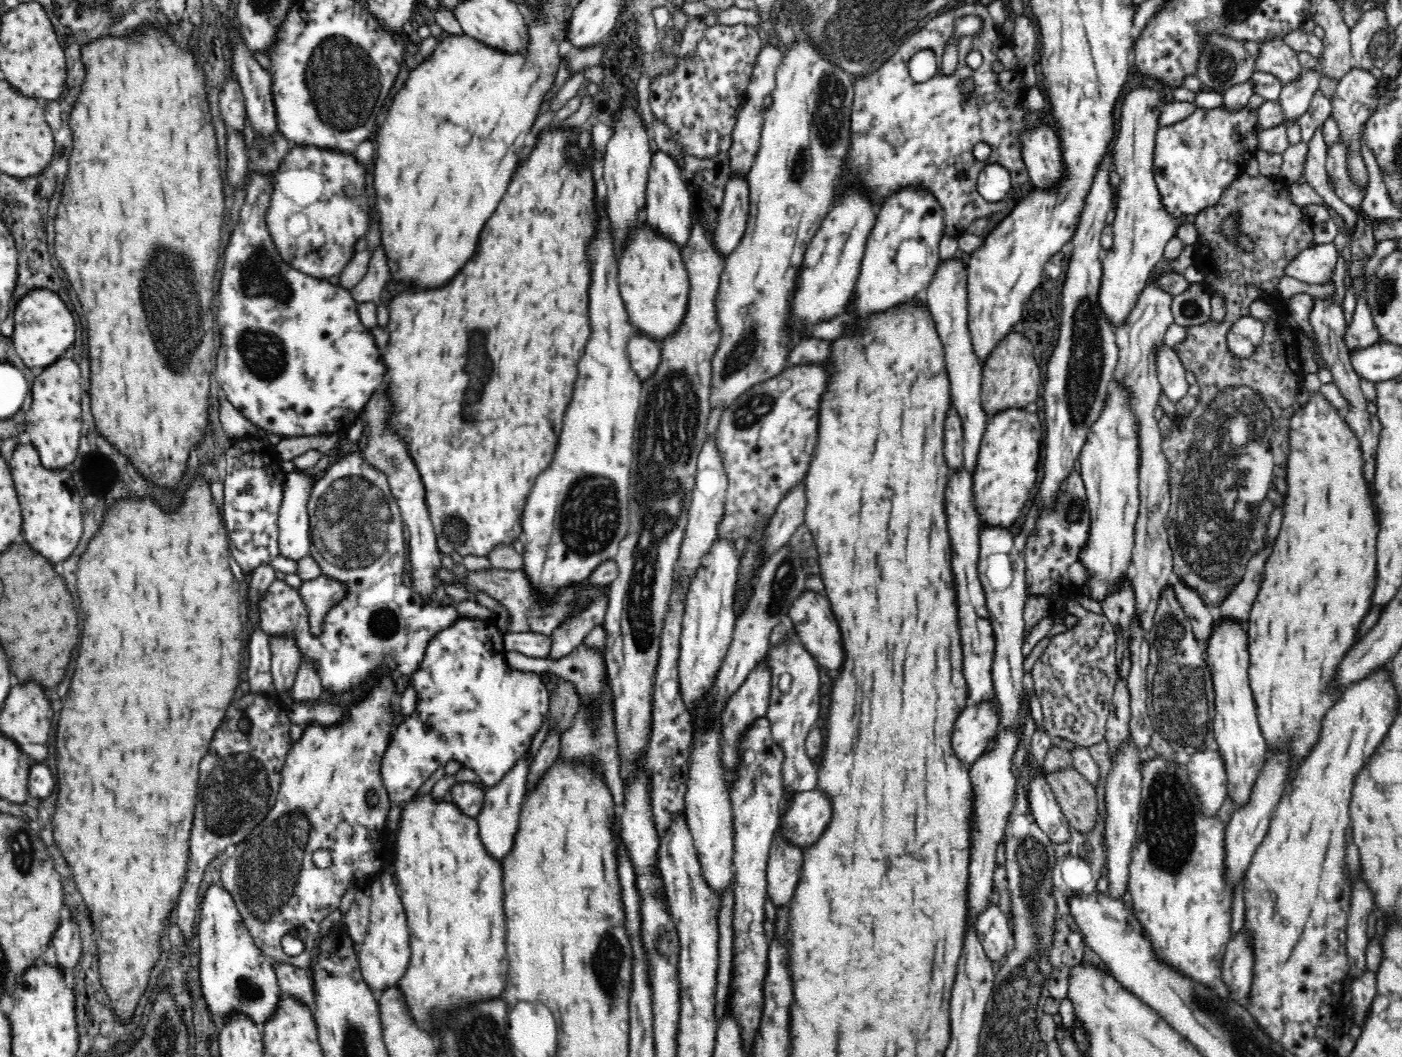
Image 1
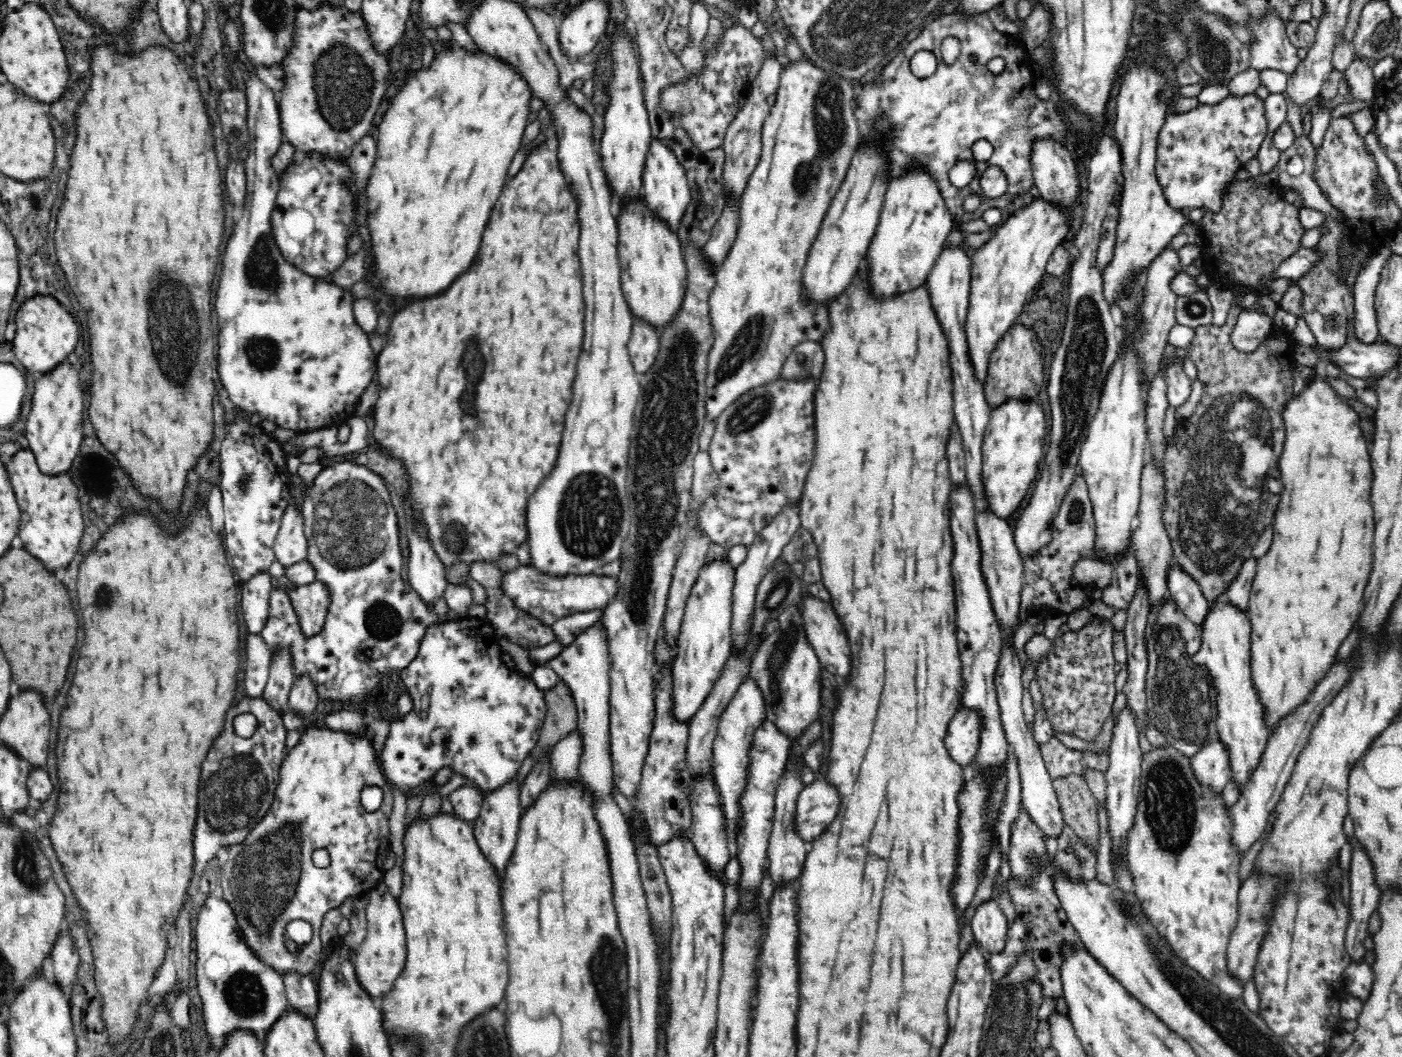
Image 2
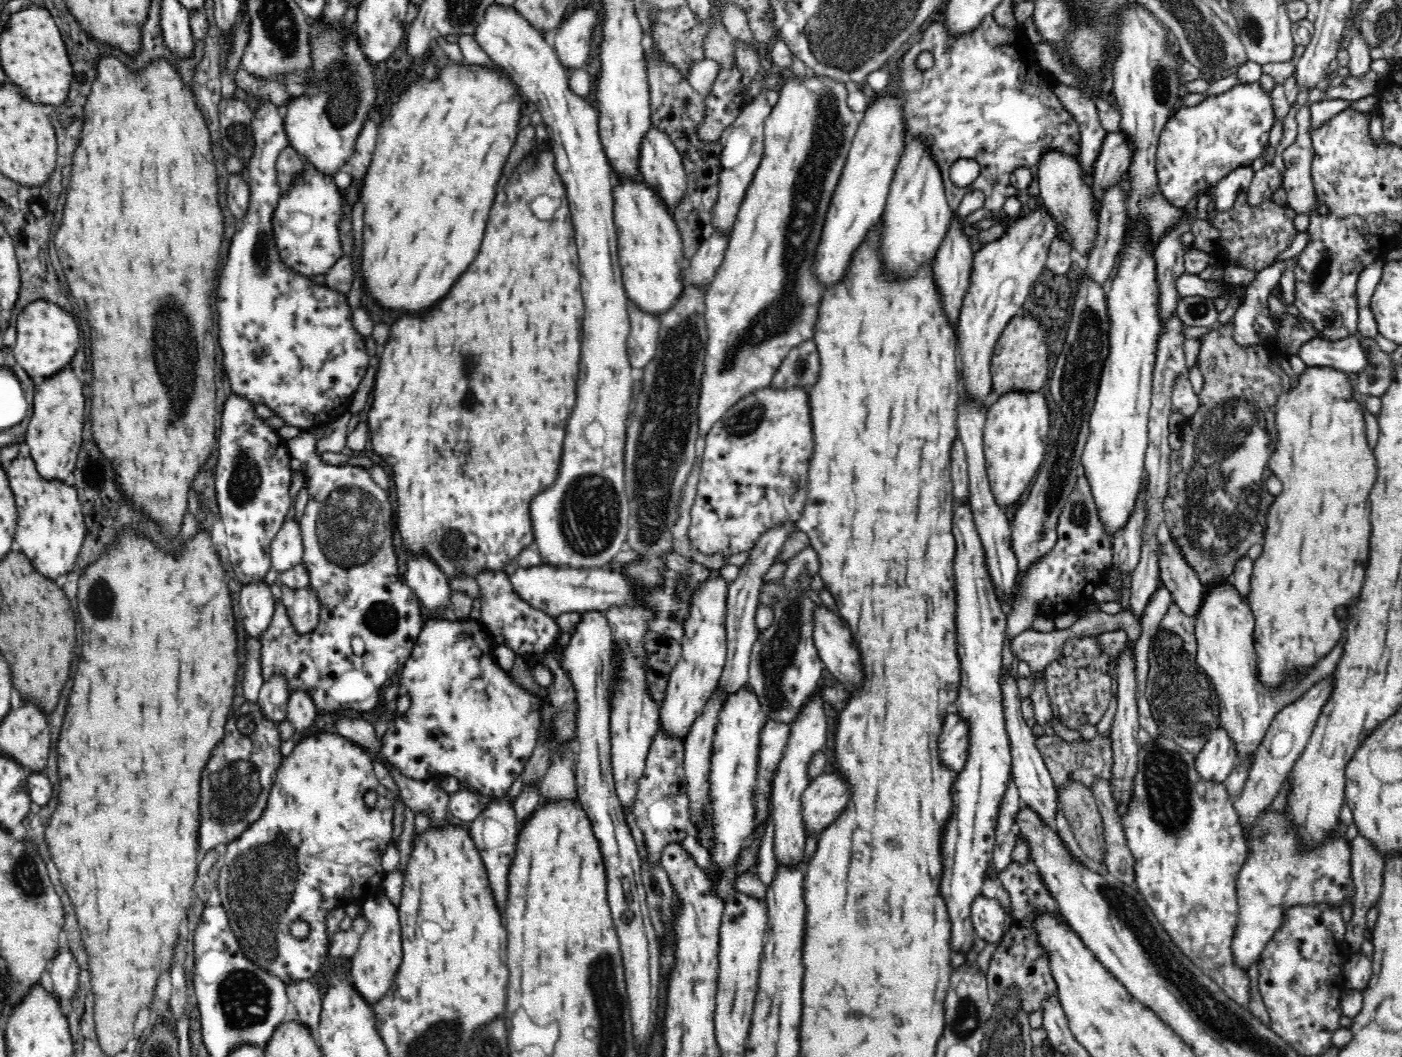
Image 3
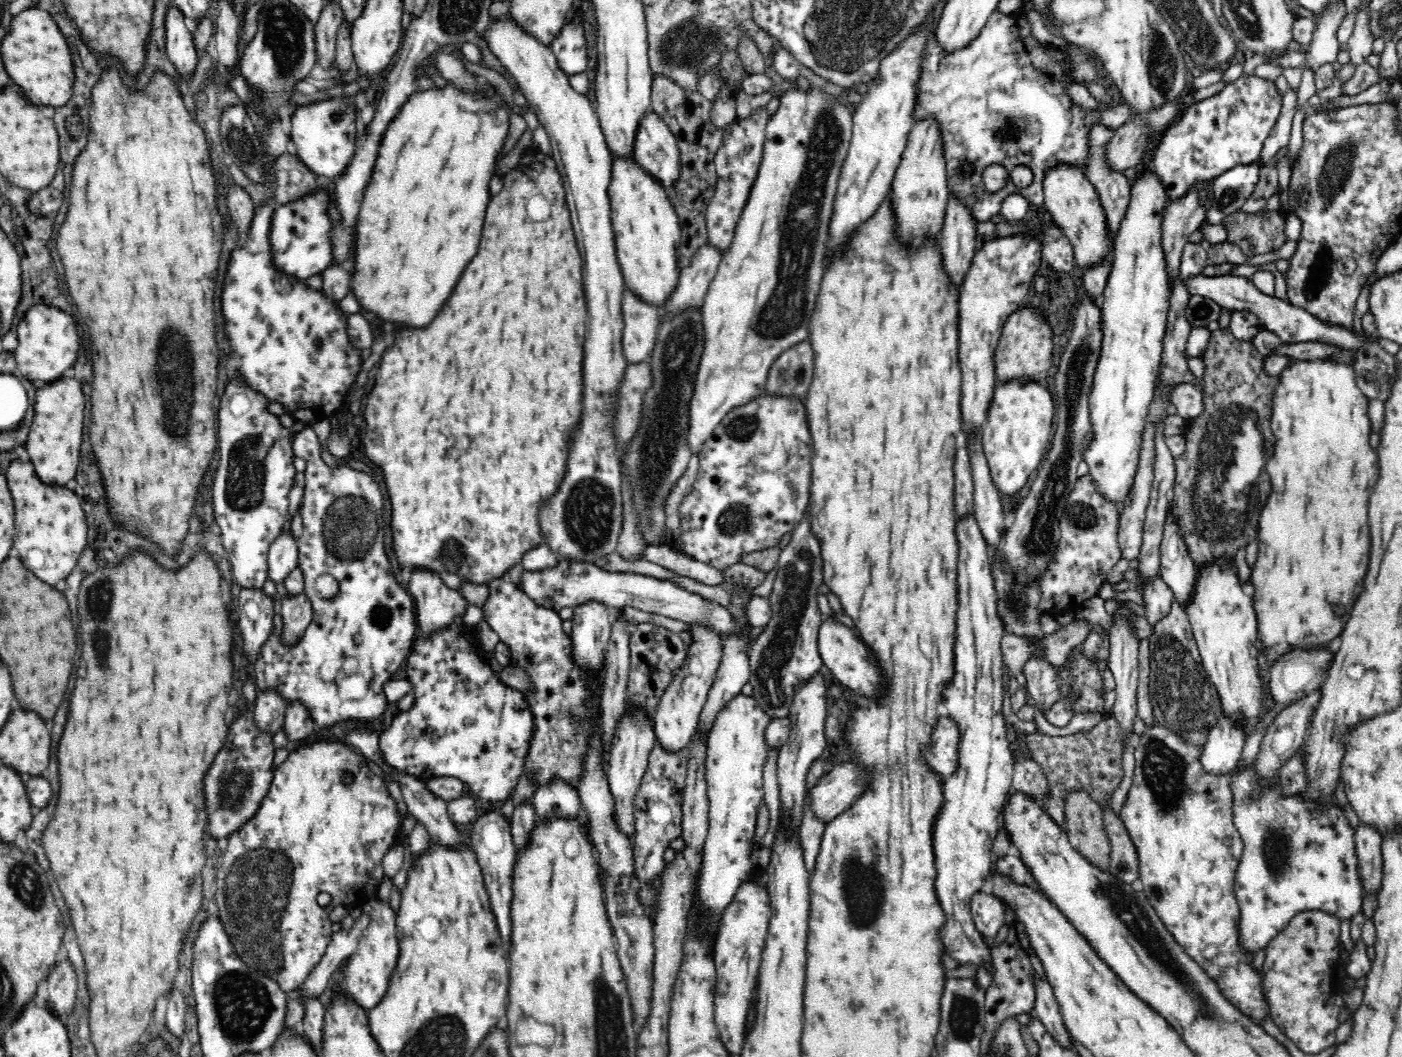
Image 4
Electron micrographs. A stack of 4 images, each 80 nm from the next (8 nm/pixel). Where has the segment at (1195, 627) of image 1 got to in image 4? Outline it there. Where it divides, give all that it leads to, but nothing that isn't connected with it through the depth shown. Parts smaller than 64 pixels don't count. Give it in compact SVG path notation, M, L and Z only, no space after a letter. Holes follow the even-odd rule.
M1170 512L1167 514L1159 551L1159 576L1185 610L1195 593L1199 570L1190 557L1186 543L1180 535L1180 527L1174 523L1174 515Z

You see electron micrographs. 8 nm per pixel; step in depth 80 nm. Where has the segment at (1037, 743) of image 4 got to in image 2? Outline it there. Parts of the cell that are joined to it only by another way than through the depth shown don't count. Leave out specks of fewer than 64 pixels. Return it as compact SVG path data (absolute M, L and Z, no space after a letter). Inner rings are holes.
M1056 737L1042 746L1041 753L1046 770L1052 778L1072 773L1082 775L1084 768L1095 768L1104 773L1108 768L1109 756L1106 754L1068 749Z

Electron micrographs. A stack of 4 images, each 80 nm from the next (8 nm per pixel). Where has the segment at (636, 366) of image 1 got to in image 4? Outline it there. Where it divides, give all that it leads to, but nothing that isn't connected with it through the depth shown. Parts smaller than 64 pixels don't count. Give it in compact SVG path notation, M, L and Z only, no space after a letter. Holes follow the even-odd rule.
M628 289L621 309L625 324L622 337L624 356L629 363L649 360L657 339L661 310L641 302Z

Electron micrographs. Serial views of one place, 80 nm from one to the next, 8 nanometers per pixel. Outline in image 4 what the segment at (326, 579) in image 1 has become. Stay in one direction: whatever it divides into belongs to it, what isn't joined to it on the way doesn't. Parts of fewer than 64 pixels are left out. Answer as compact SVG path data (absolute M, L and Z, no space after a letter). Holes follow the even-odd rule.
M287 592L281 601L280 614L284 621L284 641L295 644L305 633L313 619L312 601L305 592L292 594Z

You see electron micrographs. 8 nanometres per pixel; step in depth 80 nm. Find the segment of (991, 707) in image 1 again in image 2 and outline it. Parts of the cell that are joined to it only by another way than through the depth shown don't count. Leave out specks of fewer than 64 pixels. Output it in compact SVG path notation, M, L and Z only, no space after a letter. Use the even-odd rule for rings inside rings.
M962 707L948 725L945 738L950 756L960 766L973 762L981 743L982 715L976 709Z

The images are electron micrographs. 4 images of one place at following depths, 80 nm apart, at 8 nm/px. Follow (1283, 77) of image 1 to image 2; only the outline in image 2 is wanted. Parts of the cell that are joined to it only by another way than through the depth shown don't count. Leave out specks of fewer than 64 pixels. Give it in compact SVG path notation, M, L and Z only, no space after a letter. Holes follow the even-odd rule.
M1270 13L1267 17L1254 21L1247 30L1252 36L1252 45L1249 47L1251 54L1251 66L1262 73L1266 69L1278 70L1286 76L1290 76L1297 70L1300 59L1296 55L1297 48L1290 43L1286 35L1286 24L1282 23L1280 17Z

